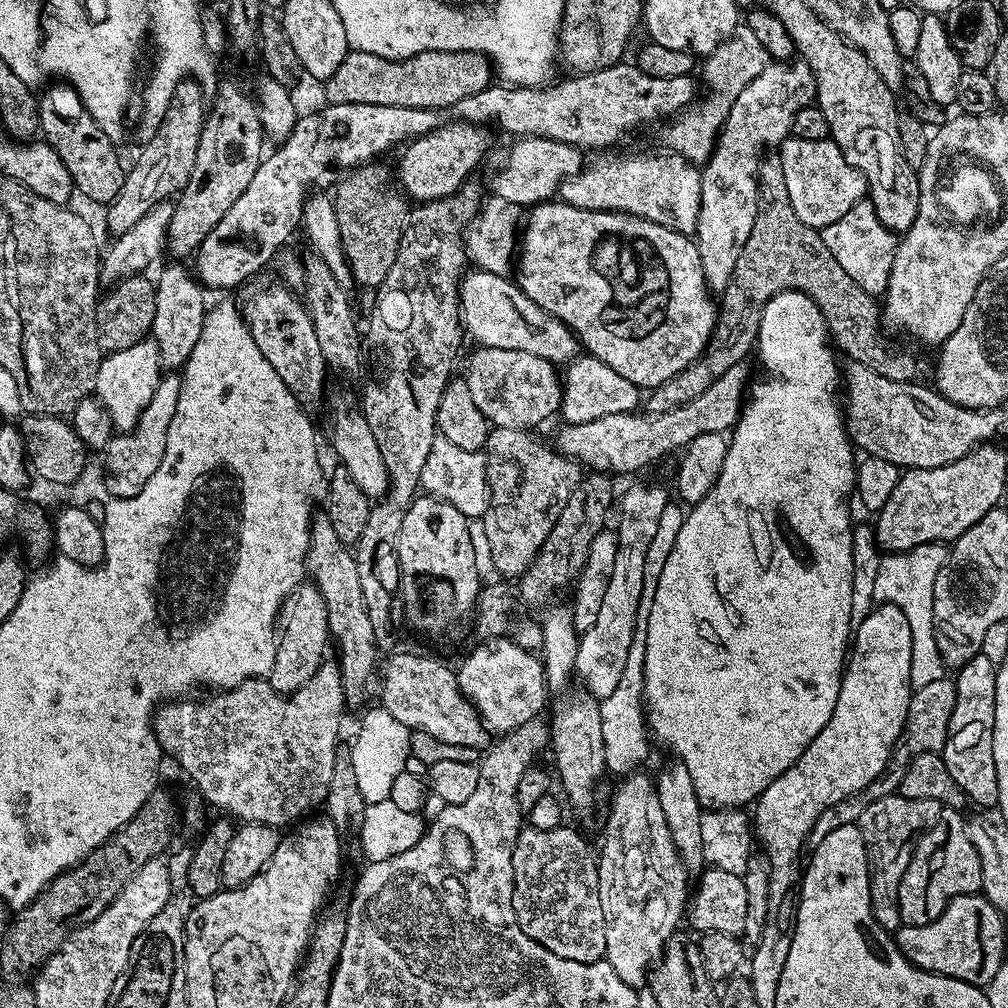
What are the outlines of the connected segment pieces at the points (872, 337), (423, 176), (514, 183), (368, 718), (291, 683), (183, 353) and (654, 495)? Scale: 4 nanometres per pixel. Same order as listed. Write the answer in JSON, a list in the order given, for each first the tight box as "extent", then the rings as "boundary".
[{"extent":[646,154,920,414],"boundary":[[[768,154],[761,159],[760,173],[758,174],[758,214],[754,218],[754,230],[750,230],[750,238],[742,246],[742,254],[738,254],[738,263],[734,266],[734,274],[730,274],[728,285],[718,296],[718,311],[716,313],[716,325],[712,331],[712,337],[708,339],[708,345],[699,360],[695,360],[686,370],[674,374],[672,380],[667,380],[662,386],[651,389],[646,396],[647,411],[654,414],[662,414],[670,410],[678,410],[680,406],[686,406],[698,394],[703,394],[709,388],[710,382],[718,382],[726,370],[735,364],[743,364],[749,358],[756,346],[756,329],[760,326],[762,310],[766,302],[770,302],[772,296],[779,292],[801,292],[811,298],[822,310],[822,318],[828,327],[828,335],[831,343],[841,353],[848,355],[849,361],[857,360],[862,366],[870,366],[870,370],[878,370],[891,380],[915,381],[920,372],[920,364],[916,356],[908,348],[899,348],[888,340],[880,340],[880,328],[882,329],[882,308],[877,297],[866,294],[846,270],[842,270],[838,258],[830,254],[830,246],[826,246],[823,235],[817,229],[806,226],[798,214],[794,214],[794,206],[790,206],[790,194],[786,194],[786,174],[782,174],[782,158],[778,154]]]},{"extent":[400,120,492,202],"boundary":[[[465,120],[445,122],[441,128],[435,128],[430,134],[418,136],[403,149],[400,156],[400,184],[405,197],[416,202],[441,200],[453,196],[464,184],[469,183],[472,171],[480,164],[480,159],[488,152],[492,140],[488,137],[489,129],[478,124],[467,124]]]},{"extent":[491,136,582,206],"boundary":[[[525,136],[517,139],[508,152],[508,157],[496,168],[492,176],[491,195],[506,198],[521,206],[543,204],[555,197],[560,191],[560,182],[573,176],[582,167],[581,149],[547,140],[541,136]]]},{"extent":[351,707,412,805],"boundary":[[[384,707],[372,708],[360,720],[360,729],[356,732],[356,740],[351,741],[354,758],[354,774],[358,781],[358,790],[362,790],[365,805],[382,802],[388,799],[390,786],[394,786],[394,778],[402,774],[410,764],[410,738],[412,732],[394,714]]]},{"extent":[266,582,330,694],"boundary":[[[304,582],[296,591],[291,592],[284,600],[279,619],[282,623],[278,628],[274,666],[269,670],[266,679],[275,692],[291,694],[310,682],[310,678],[314,678],[320,665],[325,663],[324,651],[328,644],[330,648],[326,602],[315,584]]]},{"extent":[150,262,205,370],"boundary":[[[172,262],[169,268],[160,272],[160,277],[155,277],[156,286],[156,313],[150,333],[151,339],[156,341],[161,365],[168,370],[180,370],[187,364],[194,346],[198,346],[198,338],[202,338],[204,325],[205,289],[191,271],[183,268],[183,263]]]},{"extent":[576,484,670,702],"boundary":[[[636,484],[624,497],[619,497],[620,525],[614,528],[618,538],[618,558],[614,558],[614,570],[598,618],[590,630],[580,633],[576,676],[585,689],[597,700],[607,702],[615,697],[622,682],[622,670],[626,666],[626,654],[630,654],[630,642],[634,642],[634,630],[638,622],[638,602],[642,602],[642,582],[646,578],[646,550],[654,542],[662,522],[662,510],[670,503],[670,496],[656,484]]]}]

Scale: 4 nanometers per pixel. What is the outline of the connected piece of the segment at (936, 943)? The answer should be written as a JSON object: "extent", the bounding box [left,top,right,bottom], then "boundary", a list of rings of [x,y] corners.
{"extent":[894,894,1006,986],"boundary":[[[983,894],[955,896],[934,922],[922,926],[901,924],[894,939],[898,950],[916,968],[967,984],[986,986],[1006,963],[1003,919],[1000,909]]]}

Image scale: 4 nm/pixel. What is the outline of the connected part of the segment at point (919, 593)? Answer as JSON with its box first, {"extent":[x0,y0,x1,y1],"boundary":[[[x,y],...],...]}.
{"extent":[874,543,949,689],"boundary":[[[943,543],[919,544],[909,552],[893,552],[885,555],[878,566],[878,578],[874,578],[874,598],[877,603],[888,603],[906,614],[908,635],[912,639],[908,649],[910,682],[915,689],[945,679],[946,665],[938,654],[938,642],[934,638],[934,578],[948,561],[949,549]]]}

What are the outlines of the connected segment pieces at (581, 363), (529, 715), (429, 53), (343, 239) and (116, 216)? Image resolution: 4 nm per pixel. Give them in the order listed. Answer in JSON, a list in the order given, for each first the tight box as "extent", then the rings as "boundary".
[{"extent":[559,354,642,424],"boundary":[[[581,354],[563,369],[562,383],[564,397],[560,403],[559,415],[564,424],[581,424],[606,418],[606,414],[626,414],[641,407],[642,392],[634,382],[626,382],[618,370],[610,370],[606,362],[597,356]]]},{"extent":[455,638,550,734],"boundary":[[[488,638],[461,662],[455,669],[456,685],[462,695],[475,706],[484,722],[485,729],[503,734],[522,726],[528,720],[535,720],[544,708],[544,699],[550,696],[547,684],[544,683],[544,666],[541,657],[534,652],[527,652],[516,645],[510,638]]]},{"extent":[323,50,494,110],"boundary":[[[426,50],[414,54],[405,60],[391,60],[390,58],[378,58],[378,54],[366,54],[365,52],[349,51],[348,56],[342,62],[342,66],[338,66],[338,70],[334,70],[334,74],[330,79],[323,81],[325,101],[328,104],[365,104],[366,106],[402,106],[403,108],[438,108],[441,110],[450,110],[454,106],[454,102],[462,102],[462,98],[470,98],[470,94],[478,94],[482,90],[486,90],[494,80],[494,69],[491,60],[484,55],[483,52],[451,52],[450,50]]]},{"extent":[334,162,410,290],"boundary":[[[369,162],[353,168],[340,177],[334,188],[340,245],[353,281],[369,290],[379,288],[386,274],[390,274],[410,211],[409,201],[395,187],[388,188],[388,168],[380,163],[384,162]]]},{"extent":[104,78,206,237],"boundary":[[[191,78],[181,80],[180,85],[174,90],[162,122],[156,127],[156,131],[147,137],[148,141],[145,142],[136,165],[125,171],[122,190],[118,190],[112,203],[107,205],[105,212],[108,213],[105,214],[104,220],[108,223],[113,237],[126,234],[130,226],[134,226],[141,218],[146,218],[146,214],[150,214],[154,205],[165,203],[186,186],[190,170],[194,170],[194,157],[198,155],[200,131],[204,128],[206,117],[204,96],[205,89]]]}]

